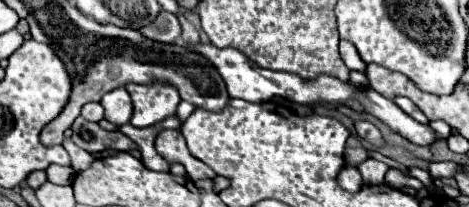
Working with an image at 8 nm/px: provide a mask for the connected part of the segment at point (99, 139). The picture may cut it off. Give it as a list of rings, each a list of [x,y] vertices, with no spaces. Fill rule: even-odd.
[[[78,117],[72,123],[72,137],[70,137],[80,149],[88,153],[100,153],[104,149],[118,149],[128,151],[136,147],[124,133],[120,131],[106,131],[98,123],[90,123],[82,117]]]

